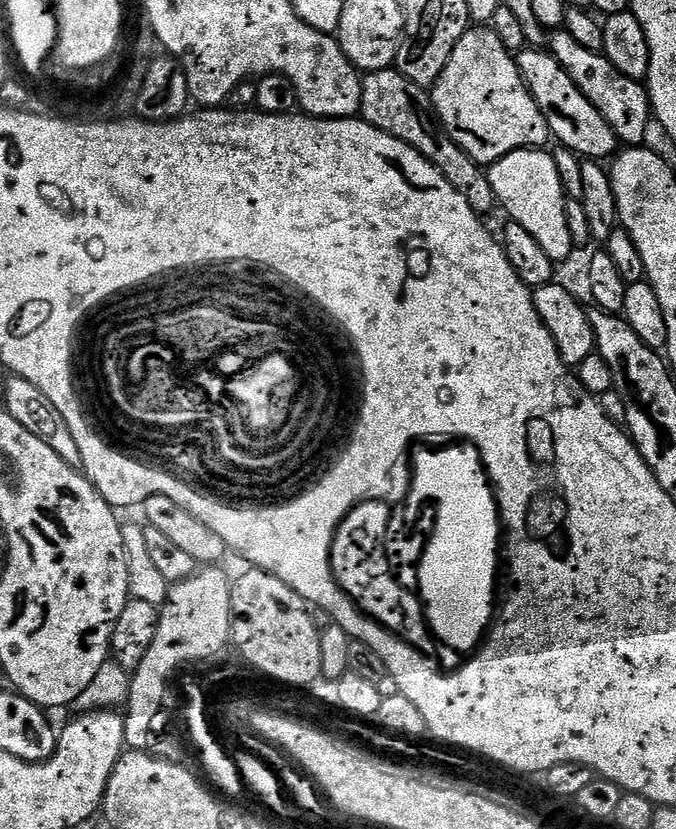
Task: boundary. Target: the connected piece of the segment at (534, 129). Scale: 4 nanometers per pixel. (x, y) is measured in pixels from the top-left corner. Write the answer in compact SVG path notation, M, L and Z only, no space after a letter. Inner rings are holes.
M491 26L469 27L458 46L454 46L454 54L450 54L446 70L430 89L430 104L434 109L435 119L446 129L448 137L474 163L481 166L491 166L495 160L501 160L506 154L519 148L543 149L547 145L544 143L549 143L550 140L546 118L542 118L538 102L534 102L534 98L528 93L513 53L508 52Z

